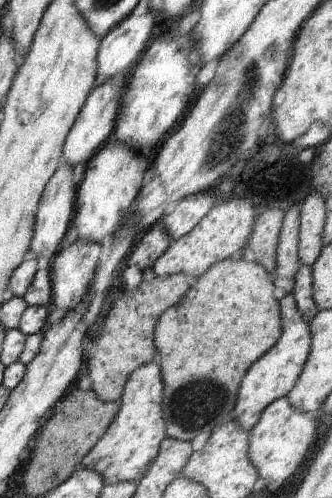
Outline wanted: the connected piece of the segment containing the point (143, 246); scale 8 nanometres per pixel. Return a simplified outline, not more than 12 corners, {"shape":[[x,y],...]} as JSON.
{"shape":[[164,228],[147,231],[127,266],[152,268],[172,242]]}

